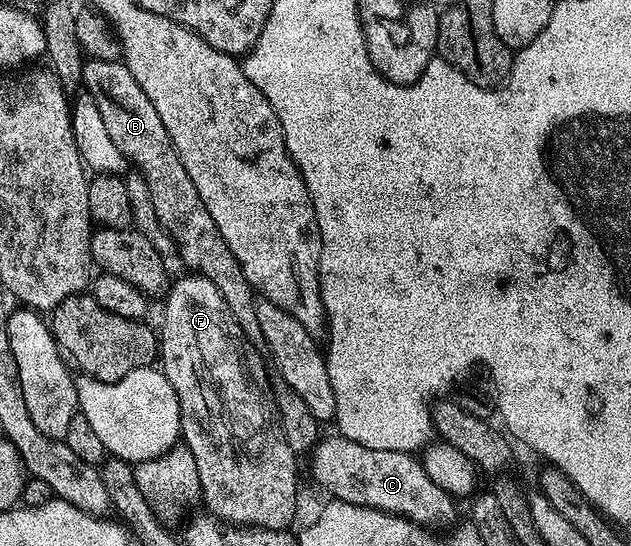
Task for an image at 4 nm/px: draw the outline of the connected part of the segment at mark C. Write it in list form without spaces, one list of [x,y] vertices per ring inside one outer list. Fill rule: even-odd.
[[[333,433],[332,436],[321,438],[316,446],[310,452],[312,458],[312,475],[316,478],[316,483],[320,487],[325,487],[329,491],[329,496],[335,497],[341,503],[353,503],[359,507],[377,507],[380,511],[390,511],[393,514],[405,516],[413,521],[420,522],[424,525],[430,525],[434,519],[444,519],[452,511],[452,503],[454,503],[453,496],[448,495],[442,489],[438,489],[438,485],[434,485],[434,481],[430,481],[430,477],[426,473],[423,462],[419,458],[413,457],[406,451],[387,451],[386,449],[366,449],[366,445],[362,445],[358,441],[350,441],[345,435]]]

